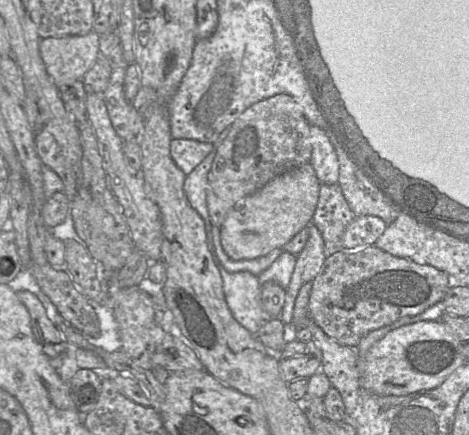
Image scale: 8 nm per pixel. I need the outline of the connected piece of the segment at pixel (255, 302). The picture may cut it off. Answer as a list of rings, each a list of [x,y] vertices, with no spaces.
[[[211,257],[221,275],[225,300],[233,317],[256,336],[259,318],[265,309],[258,277],[247,271],[227,272],[218,257]]]

